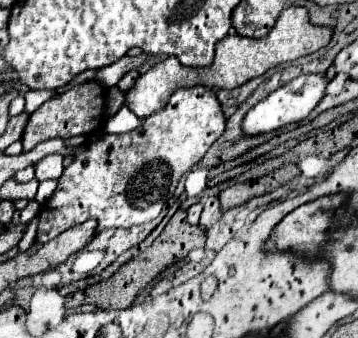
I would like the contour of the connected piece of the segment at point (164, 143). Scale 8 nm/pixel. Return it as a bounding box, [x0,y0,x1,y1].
[36,86,224,242]

